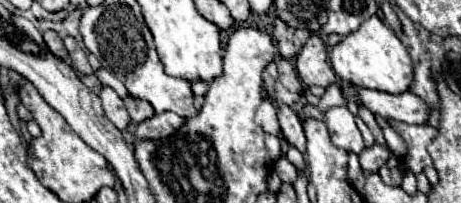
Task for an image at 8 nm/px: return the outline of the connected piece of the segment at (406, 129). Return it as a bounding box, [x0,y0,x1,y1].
[387,119,437,173]

